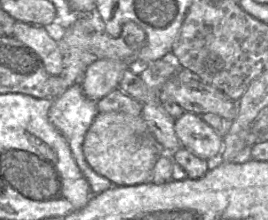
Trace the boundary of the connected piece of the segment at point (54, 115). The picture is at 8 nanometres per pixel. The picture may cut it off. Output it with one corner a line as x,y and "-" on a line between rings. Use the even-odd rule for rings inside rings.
79,82
74,83
66,91
57,96
52,106
49,110
49,121
50,123
64,136
67,140
73,158
79,167
81,173
86,178
89,183
91,192
93,195
99,194
110,189
113,183
105,178
104,176
98,174
87,162
83,152
83,143
85,135
91,126
96,115
99,113
97,108
97,101
90,100
83,93
82,87

